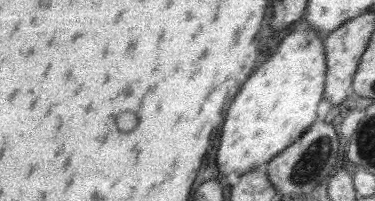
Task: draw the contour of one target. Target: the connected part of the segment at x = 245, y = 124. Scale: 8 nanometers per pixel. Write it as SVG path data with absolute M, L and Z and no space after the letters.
M307 23L306 27L293 29L284 36L271 56L261 63L250 74L246 74L240 92L230 102L226 110L222 132L218 138L216 150L216 166L223 175L236 172L238 176L261 167L279 152L290 146L316 120L316 106L320 102L325 81L325 58L323 37L312 30Z

